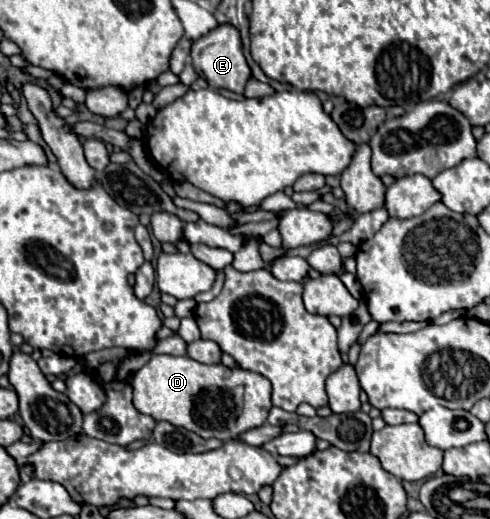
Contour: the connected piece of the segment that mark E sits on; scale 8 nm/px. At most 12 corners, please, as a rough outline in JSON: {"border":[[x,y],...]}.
{"border":[[220,24],[194,40],[196,74],[242,94],[250,68],[240,32]]}

